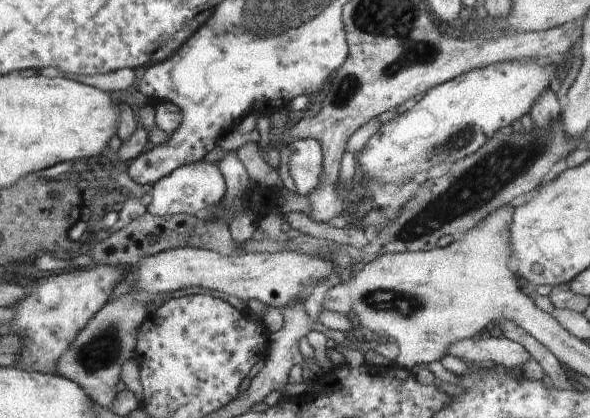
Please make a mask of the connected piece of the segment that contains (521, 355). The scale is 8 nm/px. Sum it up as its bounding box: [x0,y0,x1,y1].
[445,334,530,369]

